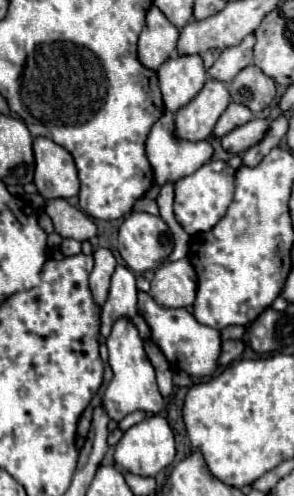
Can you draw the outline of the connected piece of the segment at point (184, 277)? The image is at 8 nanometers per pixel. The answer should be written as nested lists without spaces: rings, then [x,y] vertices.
[[[187,258],[177,262],[165,262],[157,268],[149,294],[167,308],[185,308],[195,300],[197,274]]]

